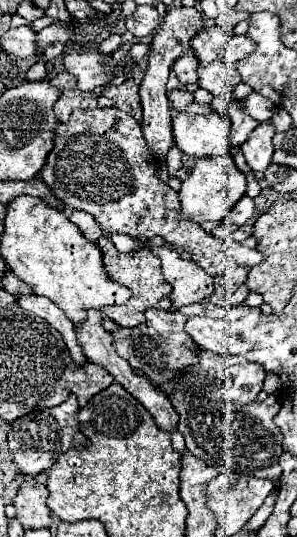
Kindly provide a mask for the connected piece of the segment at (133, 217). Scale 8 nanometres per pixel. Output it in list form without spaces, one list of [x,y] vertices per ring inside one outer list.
[[[117,107],[73,113],[69,123],[61,123],[55,129],[55,147],[49,153],[45,167],[41,169],[41,179],[67,209],[81,209],[91,213],[99,221],[99,225],[111,233],[123,233],[137,239],[151,239],[155,235],[161,235],[167,243],[191,253],[191,261],[197,263],[211,277],[223,275],[223,267],[233,267],[235,253],[227,253],[223,241],[207,235],[197,223],[183,217],[179,195],[169,185],[157,179],[157,161],[155,157],[151,157],[145,145],[139,123],[129,113]]]

